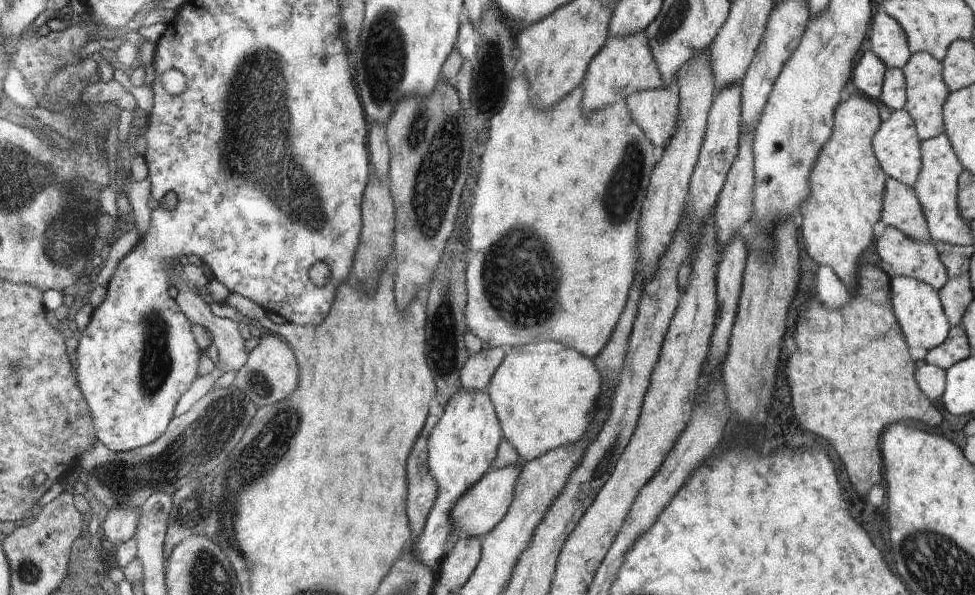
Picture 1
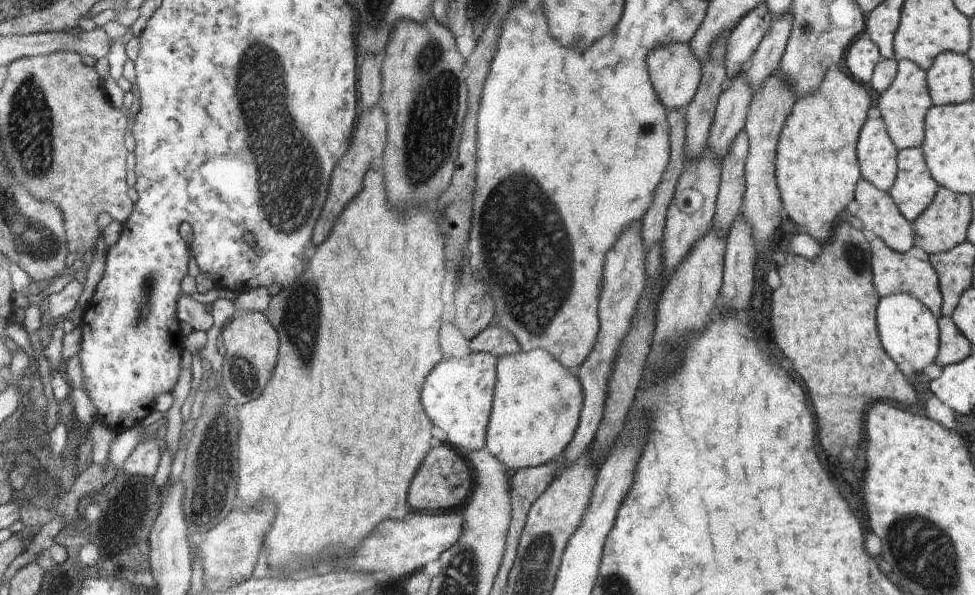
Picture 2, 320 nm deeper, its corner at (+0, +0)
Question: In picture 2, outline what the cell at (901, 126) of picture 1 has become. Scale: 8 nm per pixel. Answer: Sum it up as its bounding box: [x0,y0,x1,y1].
[857,108,897,192]

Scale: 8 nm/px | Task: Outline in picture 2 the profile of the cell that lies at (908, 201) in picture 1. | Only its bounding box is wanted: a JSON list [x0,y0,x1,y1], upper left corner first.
[855,179,913,253]

